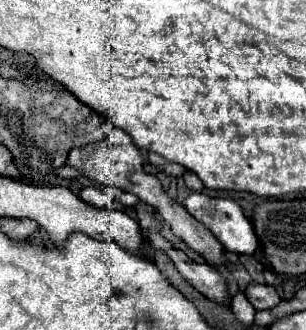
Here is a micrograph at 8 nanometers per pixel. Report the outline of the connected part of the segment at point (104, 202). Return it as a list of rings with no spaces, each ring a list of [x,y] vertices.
[[[93,186],[91,188],[83,188],[79,196],[81,196],[81,200],[85,200],[87,204],[91,204],[95,208],[107,208],[109,202],[111,202],[111,198],[103,190],[93,188]]]

